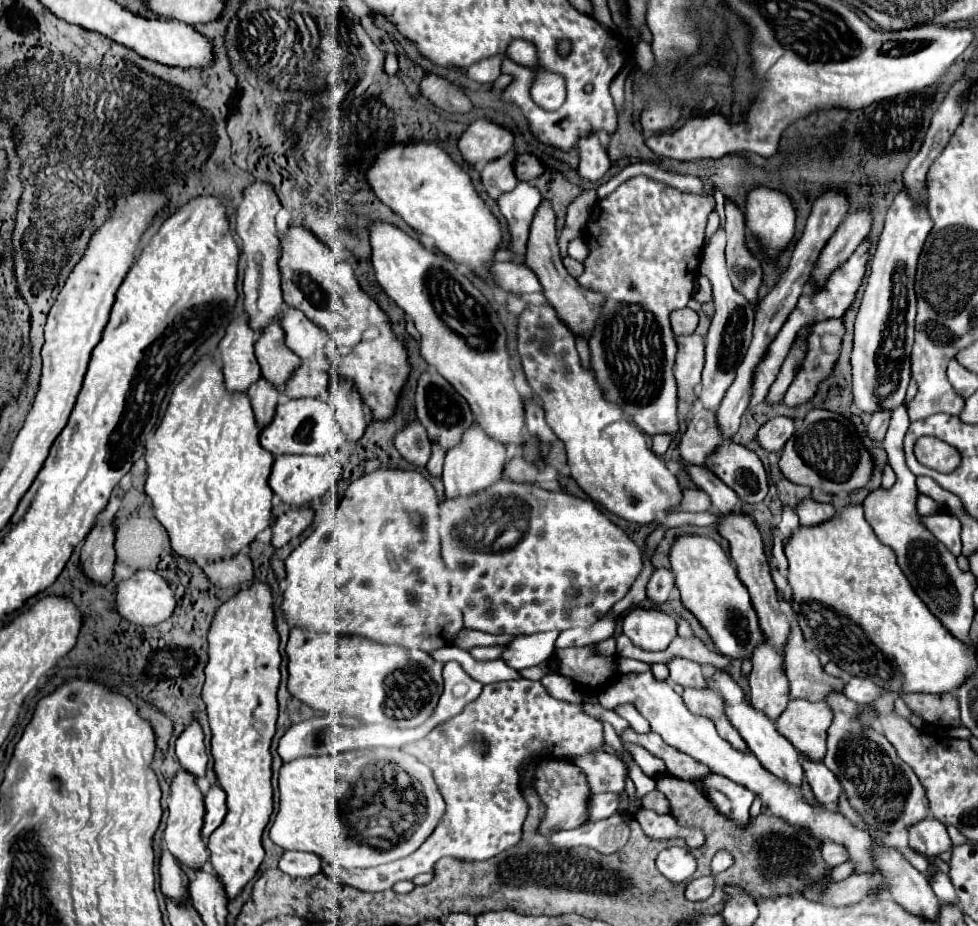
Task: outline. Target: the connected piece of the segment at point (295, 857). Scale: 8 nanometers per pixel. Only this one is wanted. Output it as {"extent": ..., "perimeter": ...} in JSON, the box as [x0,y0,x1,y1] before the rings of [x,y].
{"extent":[279,852,321,878],"perimeter":[[[283,852],[279,860],[279,870],[283,870],[289,876],[309,878],[321,872],[321,858],[309,852]]]}

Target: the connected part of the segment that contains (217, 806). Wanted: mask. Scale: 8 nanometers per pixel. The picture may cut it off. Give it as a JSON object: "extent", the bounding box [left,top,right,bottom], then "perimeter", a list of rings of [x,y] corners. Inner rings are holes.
{"extent":[203,786,227,842],"perimeter":[[[211,786],[211,790],[205,794],[203,798],[205,802],[205,816],[203,816],[203,840],[207,842],[207,838],[213,834],[213,830],[223,822],[225,814],[227,814],[227,806],[225,806],[225,792],[219,786]]]}

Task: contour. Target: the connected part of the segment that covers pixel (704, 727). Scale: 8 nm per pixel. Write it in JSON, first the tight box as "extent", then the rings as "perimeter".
{"extent":[599,670,879,876],"perimeter":[[[651,670],[647,672],[631,672],[625,676],[617,676],[601,694],[599,694],[599,704],[603,708],[615,708],[619,704],[633,704],[639,714],[643,718],[649,720],[651,730],[657,732],[669,746],[693,756],[695,760],[703,762],[709,766],[711,772],[727,776],[743,786],[747,786],[749,790],[753,790],[755,794],[759,794],[763,798],[763,804],[767,804],[767,810],[777,816],[787,820],[789,824],[799,824],[803,828],[809,828],[809,832],[819,838],[821,842],[825,840],[833,840],[837,844],[843,844],[849,848],[849,858],[857,864],[855,874],[861,872],[875,872],[879,876],[879,872],[873,866],[873,856],[871,856],[871,836],[865,834],[863,830],[859,830],[857,826],[849,824],[841,814],[833,812],[831,808],[813,808],[809,802],[805,802],[801,798],[801,794],[793,792],[791,788],[787,788],[785,784],[779,782],[779,778],[775,778],[773,774],[769,774],[753,754],[743,754],[739,750],[735,750],[733,746],[729,746],[729,742],[725,742],[713,722],[709,718],[703,716],[695,716],[687,710],[683,698],[673,690],[673,686],[667,680],[657,680],[653,676]]]}

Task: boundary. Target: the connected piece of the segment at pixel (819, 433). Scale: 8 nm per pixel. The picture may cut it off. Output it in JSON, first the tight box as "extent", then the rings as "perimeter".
{"extent":[779,408,873,494],"perimeter":[[[813,408],[789,438],[783,448],[779,466],[787,480],[829,494],[853,492],[857,488],[863,488],[869,484],[873,474],[873,458],[865,448],[861,436],[855,432],[851,420],[831,410],[819,408]]]}

